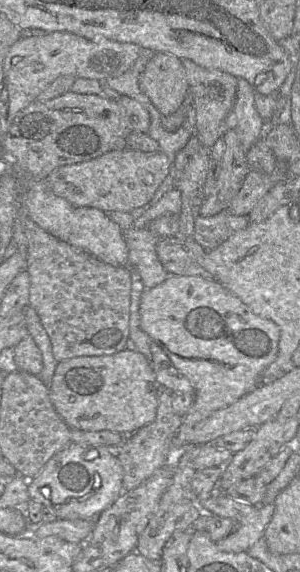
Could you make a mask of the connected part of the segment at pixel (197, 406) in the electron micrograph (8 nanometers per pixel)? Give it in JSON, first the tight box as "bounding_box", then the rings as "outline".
{"bounding_box":[140,276,280,456],"outline":[[[169,276],[163,283],[151,289],[145,289],[140,302],[141,329],[167,354],[175,368],[185,376],[194,387],[194,400],[190,410],[183,416],[182,424],[172,440],[172,456],[176,456],[186,446],[187,434],[198,423],[210,417],[213,413],[237,402],[245,395],[251,393],[259,386],[259,376],[276,359],[280,329],[271,320],[254,314],[238,297],[223,287],[214,279],[200,276]]]}

